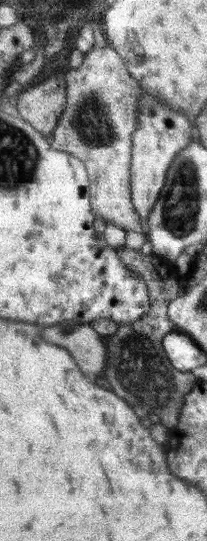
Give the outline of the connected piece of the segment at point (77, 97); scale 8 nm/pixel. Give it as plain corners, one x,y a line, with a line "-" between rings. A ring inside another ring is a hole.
101,42
87,53
82,66
70,69
65,74
65,91
68,96
68,104
58,121
50,143
57,149
79,157
87,165
91,178
91,205
96,215
101,216
106,222
121,226
128,232
135,230
147,233
148,225
141,221
140,215
136,212
131,193
133,134
139,128
138,99
140,99
140,94
143,94
139,81
131,75
118,51

